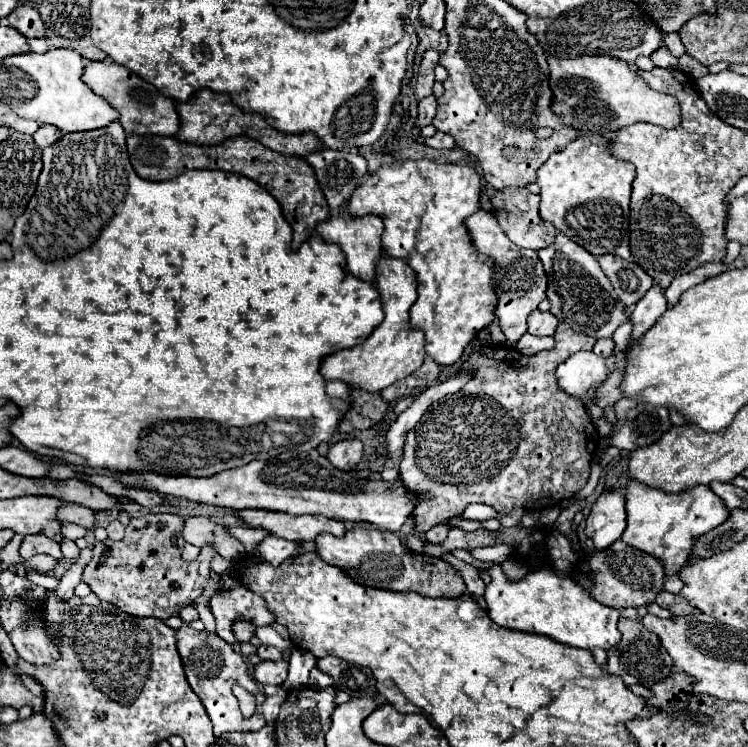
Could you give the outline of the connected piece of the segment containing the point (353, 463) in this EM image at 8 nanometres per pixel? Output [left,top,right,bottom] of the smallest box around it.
[327,438,363,472]

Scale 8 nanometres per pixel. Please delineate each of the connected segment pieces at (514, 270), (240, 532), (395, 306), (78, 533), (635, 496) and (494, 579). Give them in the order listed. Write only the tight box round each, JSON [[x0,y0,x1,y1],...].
[[465,210,547,348],[225,525,269,553],[321,254,425,392],[61,524,85,540],[621,480,729,574],[485,566,621,650]]

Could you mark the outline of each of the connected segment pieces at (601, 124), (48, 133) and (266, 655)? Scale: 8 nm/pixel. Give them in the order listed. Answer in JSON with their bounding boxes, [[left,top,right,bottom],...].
[[547,56,681,134],[33,124,63,148],[257,646,283,660]]

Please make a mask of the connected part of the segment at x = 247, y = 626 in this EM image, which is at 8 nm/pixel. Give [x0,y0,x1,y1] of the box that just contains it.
[233,620,255,642]

